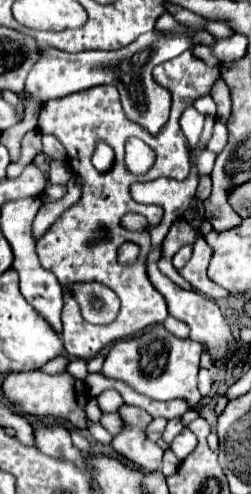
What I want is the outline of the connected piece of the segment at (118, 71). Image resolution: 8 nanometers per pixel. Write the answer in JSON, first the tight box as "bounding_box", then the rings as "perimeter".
{"bounding_box":[26,30,192,132],"perimeter":[[[156,30],[142,34],[130,46],[114,50],[114,52],[90,50],[90,52],[70,54],[50,46],[40,46],[40,58],[28,74],[26,90],[32,94],[32,100],[46,102],[50,98],[60,98],[72,92],[88,90],[92,86],[114,84],[122,96],[122,106],[126,110],[126,116],[132,122],[146,126],[148,130],[154,128],[154,132],[158,132],[166,124],[170,114],[170,92],[152,80],[152,68],[160,62],[176,58],[178,54],[186,52],[190,46],[192,46],[192,40],[188,38],[188,34],[166,36]]]}

